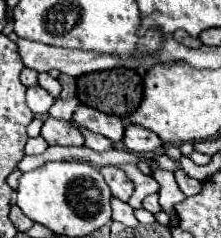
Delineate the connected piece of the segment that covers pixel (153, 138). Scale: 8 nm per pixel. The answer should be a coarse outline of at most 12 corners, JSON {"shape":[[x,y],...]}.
{"shape":[[127,125],[123,143],[133,153],[163,145],[155,133]]}

